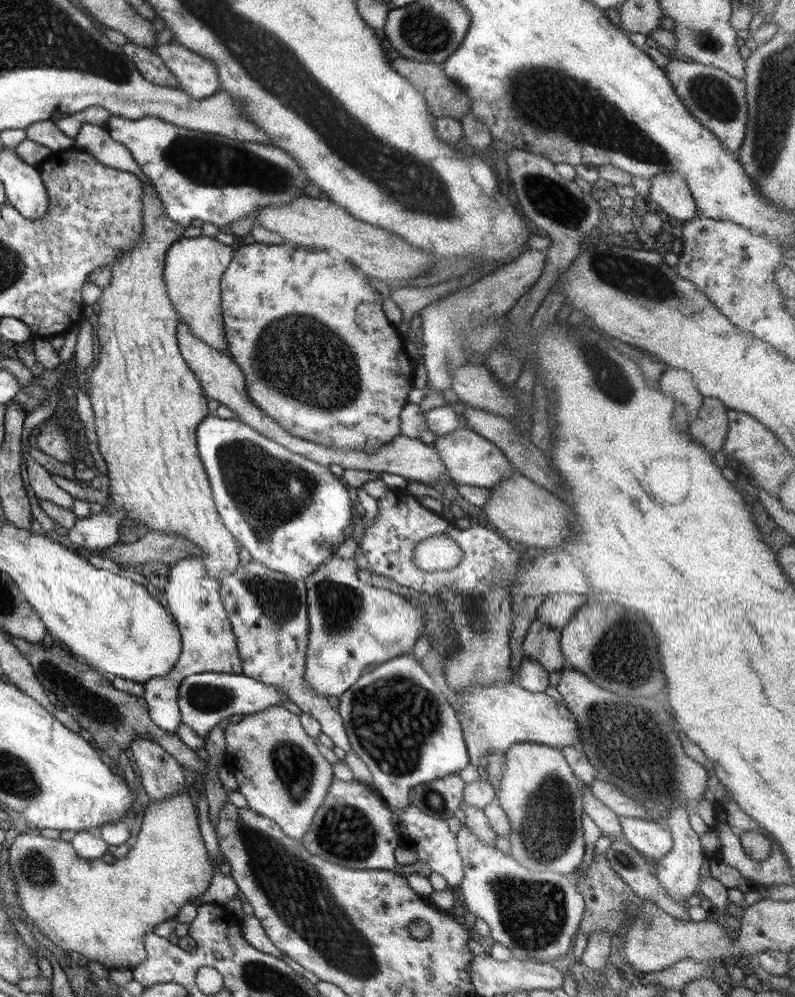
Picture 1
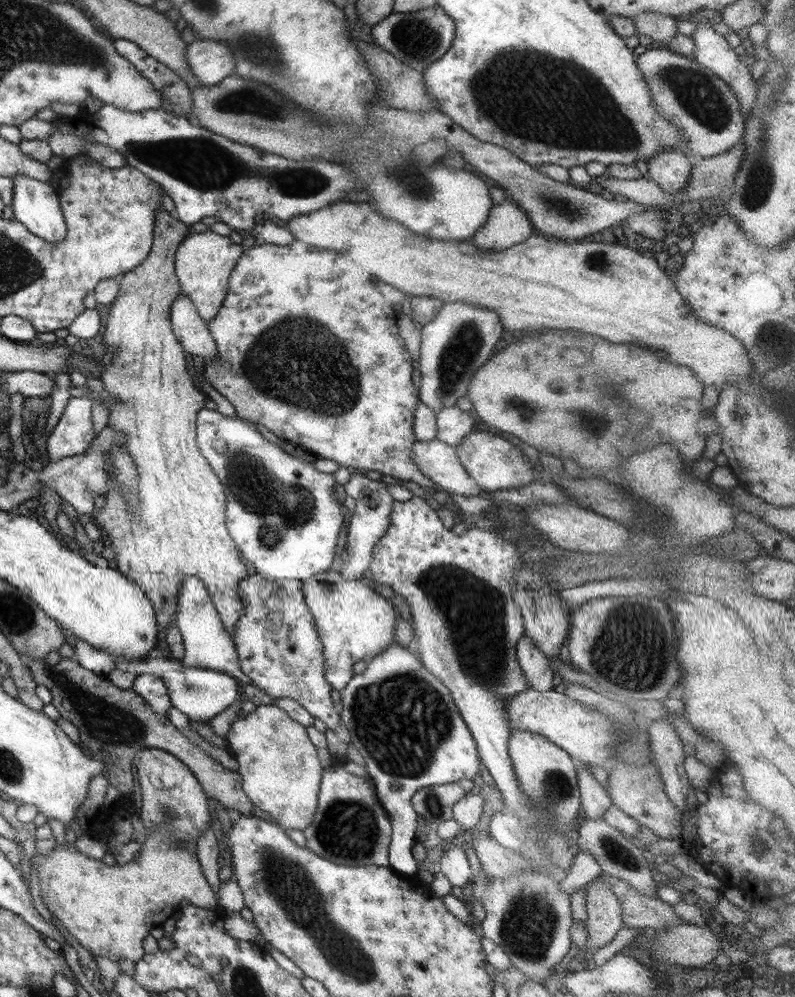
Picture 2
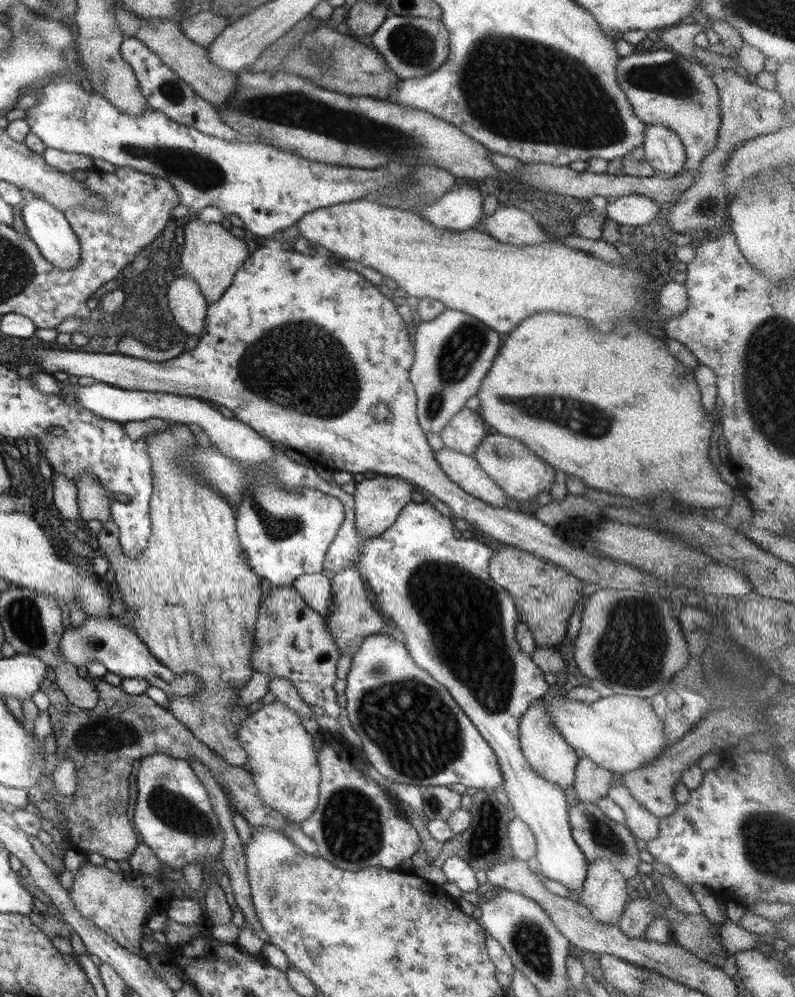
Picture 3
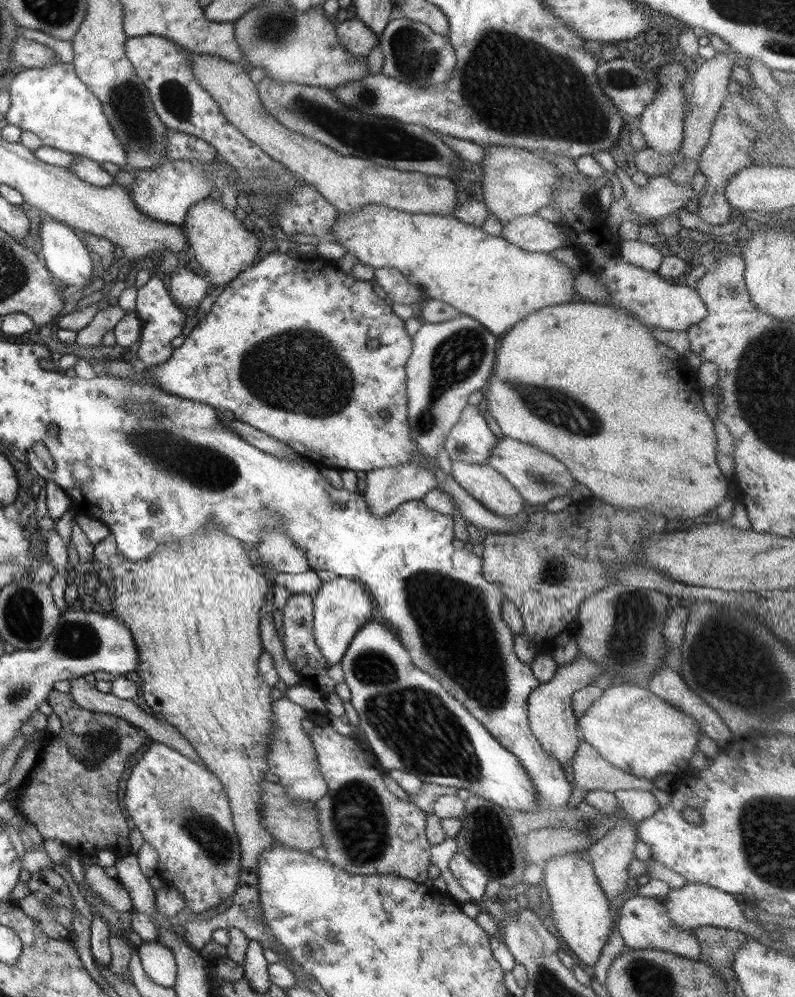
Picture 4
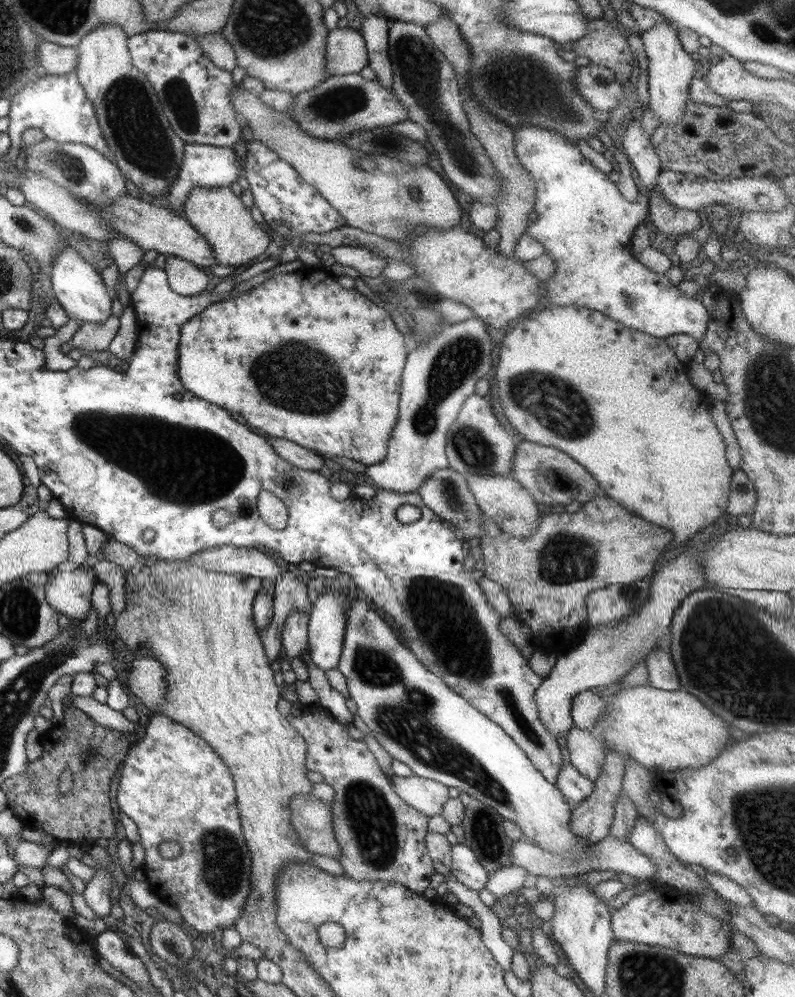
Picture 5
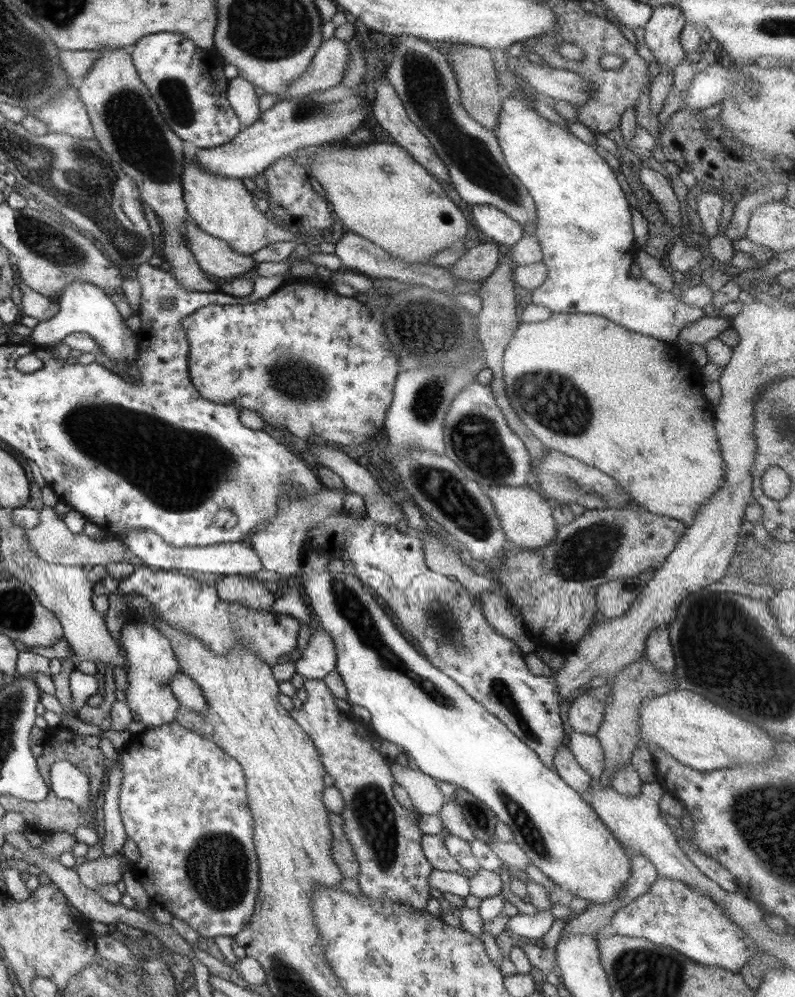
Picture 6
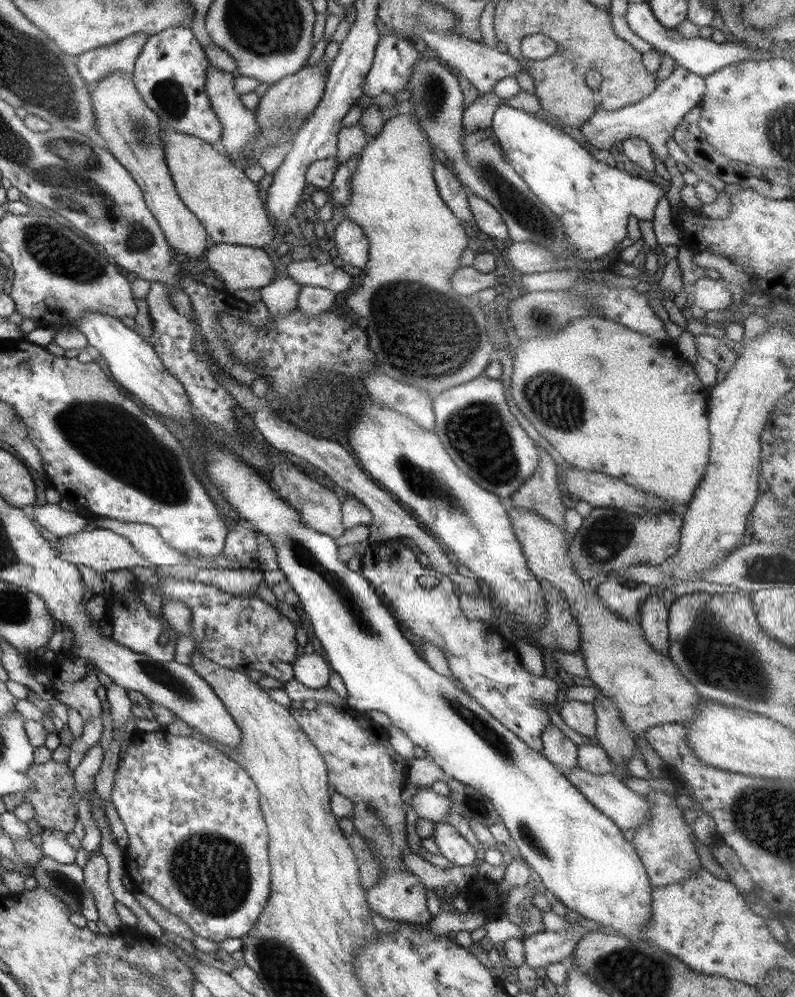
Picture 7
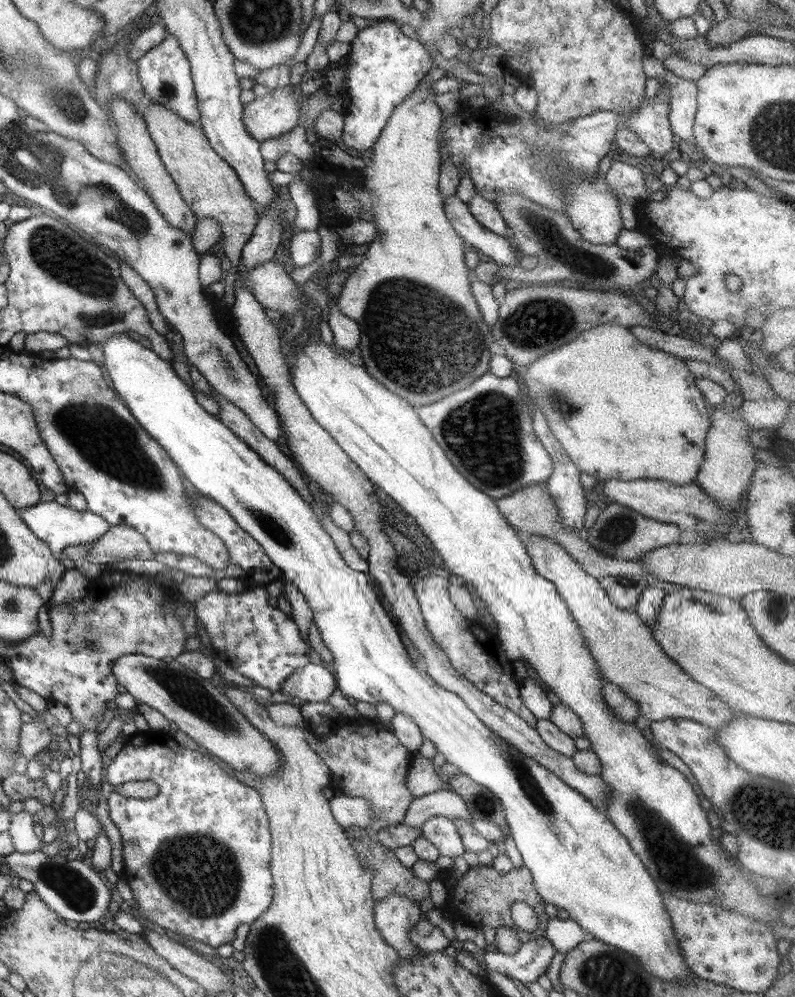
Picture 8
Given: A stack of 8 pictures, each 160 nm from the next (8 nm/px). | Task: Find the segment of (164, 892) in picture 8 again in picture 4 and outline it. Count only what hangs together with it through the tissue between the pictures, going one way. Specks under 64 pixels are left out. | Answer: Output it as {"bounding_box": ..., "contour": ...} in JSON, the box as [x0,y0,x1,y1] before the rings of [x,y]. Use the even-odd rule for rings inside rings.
{"bounding_box":[123,741,240,915],"contour":[[[155,741],[148,746],[132,769],[125,782],[123,804],[134,828],[139,830],[144,842],[158,854],[156,874],[161,882],[181,894],[184,907],[189,908],[192,915],[227,900],[231,903],[238,887],[240,846],[234,831],[228,798],[219,780],[207,770],[204,763],[184,757],[166,744]]]}

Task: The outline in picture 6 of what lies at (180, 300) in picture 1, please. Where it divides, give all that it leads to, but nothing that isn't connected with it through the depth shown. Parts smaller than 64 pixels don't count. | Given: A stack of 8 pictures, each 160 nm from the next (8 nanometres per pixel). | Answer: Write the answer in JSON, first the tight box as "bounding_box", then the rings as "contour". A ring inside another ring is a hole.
{"bounding_box":[180,159,307,255],"contour":[[[184,159],[180,176],[182,199],[189,220],[199,230],[223,240],[229,248],[239,254],[251,255],[274,242],[291,242],[301,239],[307,231],[296,235],[277,224],[273,219],[268,220],[255,206],[258,196],[245,189],[241,179],[222,177],[204,171],[197,163]]]}

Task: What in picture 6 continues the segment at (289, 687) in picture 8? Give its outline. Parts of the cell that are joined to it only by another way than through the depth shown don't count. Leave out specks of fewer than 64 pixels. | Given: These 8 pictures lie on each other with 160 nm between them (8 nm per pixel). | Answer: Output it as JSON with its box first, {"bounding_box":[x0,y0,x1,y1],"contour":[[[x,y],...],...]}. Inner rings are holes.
{"bounding_box":[294,626,335,680],"contour":[[[317,626],[315,632],[311,632],[301,658],[296,658],[294,669],[299,676],[309,680],[322,680],[331,670],[335,670],[333,643],[321,627]]]}

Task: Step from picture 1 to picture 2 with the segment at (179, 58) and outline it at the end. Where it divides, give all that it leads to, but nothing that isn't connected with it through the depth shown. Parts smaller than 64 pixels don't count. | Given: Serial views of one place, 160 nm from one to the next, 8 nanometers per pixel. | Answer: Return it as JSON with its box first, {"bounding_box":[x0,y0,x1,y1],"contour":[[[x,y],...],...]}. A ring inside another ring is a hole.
{"bounding_box":[183,40,235,86],"contour":[[[195,40],[187,45],[187,53],[183,54],[195,76],[198,86],[219,84],[226,77],[234,76],[235,61],[231,50],[215,40]]]}

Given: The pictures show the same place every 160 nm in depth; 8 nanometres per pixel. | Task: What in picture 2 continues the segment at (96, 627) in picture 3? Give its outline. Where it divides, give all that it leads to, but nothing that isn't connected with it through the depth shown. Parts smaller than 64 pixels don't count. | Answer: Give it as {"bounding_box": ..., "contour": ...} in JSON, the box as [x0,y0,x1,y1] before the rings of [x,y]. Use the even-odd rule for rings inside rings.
{"bounding_box":[114,654,243,721],"contour":[[[149,654],[142,659],[117,659],[114,668],[121,672],[132,672],[136,675],[153,674],[162,678],[165,685],[170,706],[177,708],[179,712],[191,720],[208,721],[215,714],[234,703],[235,699],[243,697],[243,686],[235,678],[214,670],[184,667],[179,660]]]}

